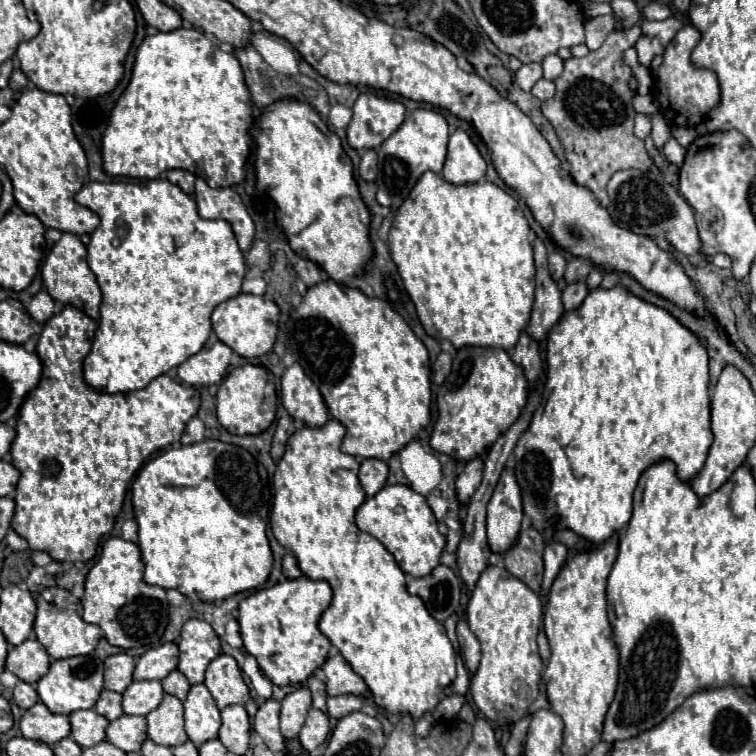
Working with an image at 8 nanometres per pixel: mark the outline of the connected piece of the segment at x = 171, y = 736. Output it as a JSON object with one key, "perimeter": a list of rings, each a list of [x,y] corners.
{"perimeter":[[[165,695],[161,705],[147,715],[149,737],[167,747],[177,747],[187,741],[187,733],[183,729],[183,703],[173,697]]]}

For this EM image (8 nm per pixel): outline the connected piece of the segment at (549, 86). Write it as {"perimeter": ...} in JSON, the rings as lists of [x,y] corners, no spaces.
{"perimeter":[[[539,79],[539,81],[533,85],[531,93],[533,93],[537,99],[547,101],[547,99],[551,99],[551,97],[555,95],[555,85],[553,85],[551,81],[547,81],[547,79]]]}

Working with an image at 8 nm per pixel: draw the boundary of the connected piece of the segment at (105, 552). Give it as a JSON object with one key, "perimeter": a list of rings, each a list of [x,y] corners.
{"perimeter":[[[111,537],[103,543],[99,561],[91,567],[85,579],[83,619],[103,629],[105,639],[121,649],[155,647],[169,623],[169,603],[163,587],[153,587],[143,581],[143,559],[137,543],[121,537]]]}

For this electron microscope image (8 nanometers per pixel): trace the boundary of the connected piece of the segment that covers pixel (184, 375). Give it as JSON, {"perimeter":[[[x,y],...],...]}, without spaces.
{"perimeter":[[[211,337],[199,353],[179,365],[179,379],[193,387],[219,383],[227,375],[231,355],[233,351],[225,343]]]}

